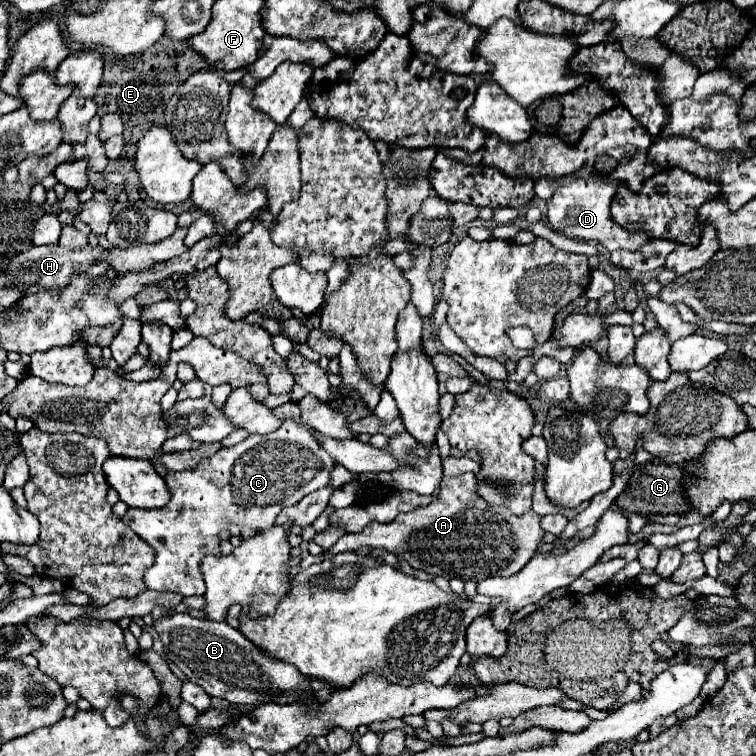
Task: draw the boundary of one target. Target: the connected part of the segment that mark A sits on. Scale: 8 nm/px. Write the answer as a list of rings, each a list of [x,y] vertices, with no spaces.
[[[472,472],[444,478],[440,484],[440,492],[432,498],[432,502],[424,508],[414,508],[410,512],[404,512],[396,516],[390,524],[372,522],[358,534],[344,534],[332,548],[324,550],[324,558],[332,558],[340,552],[358,552],[364,548],[384,548],[386,552],[392,552],[394,556],[406,560],[412,568],[420,568],[432,576],[444,576],[444,578],[460,578],[460,580],[472,580],[480,582],[488,576],[512,576],[528,564],[528,560],[534,556],[536,546],[542,542],[544,530],[540,528],[540,516],[530,510],[524,516],[514,516],[508,508],[502,506],[490,506],[476,494],[476,476]]]

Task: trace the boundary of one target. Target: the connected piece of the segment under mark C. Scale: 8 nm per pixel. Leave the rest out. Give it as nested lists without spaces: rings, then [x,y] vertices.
[[[284,420],[278,430],[266,436],[248,436],[232,448],[220,448],[214,456],[204,458],[196,470],[168,470],[164,480],[172,494],[170,502],[158,509],[128,508],[122,516],[124,524],[156,552],[152,568],[144,574],[146,586],[180,596],[204,595],[201,560],[208,554],[220,554],[220,532],[228,524],[248,526],[254,532],[270,528],[282,508],[328,486],[334,466],[336,462],[324,452],[302,420]]]

